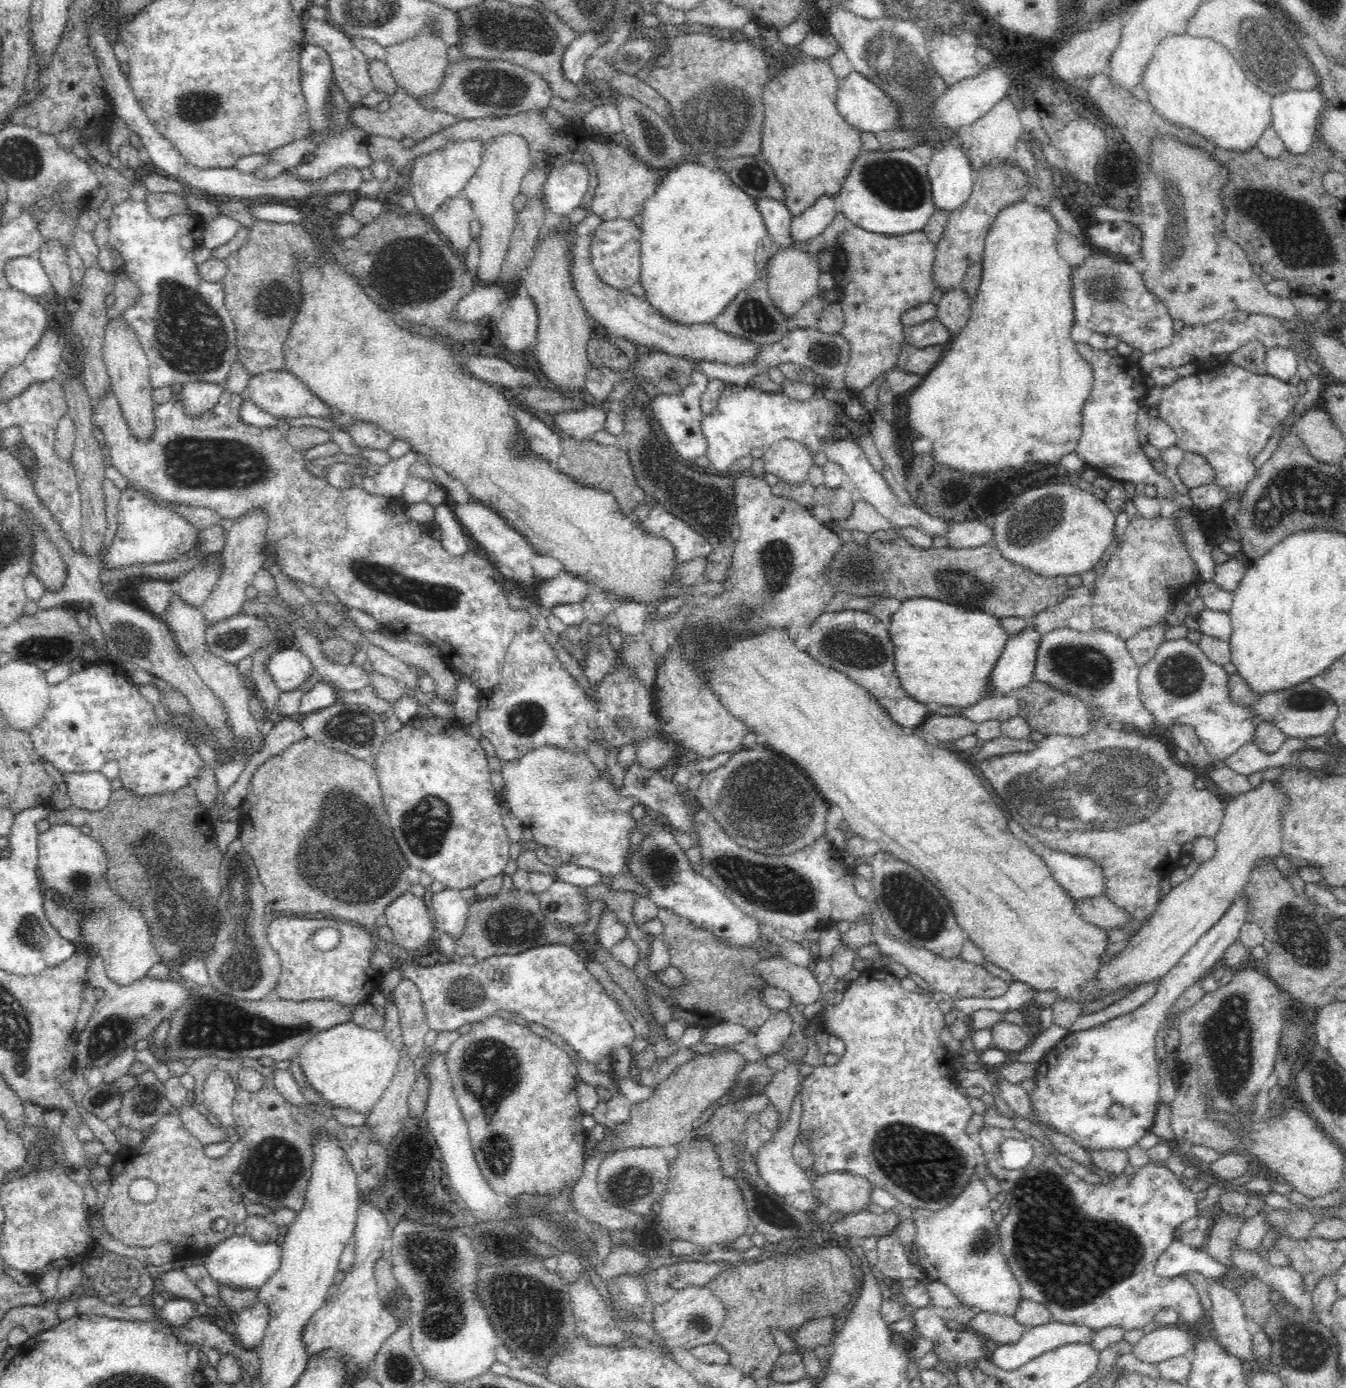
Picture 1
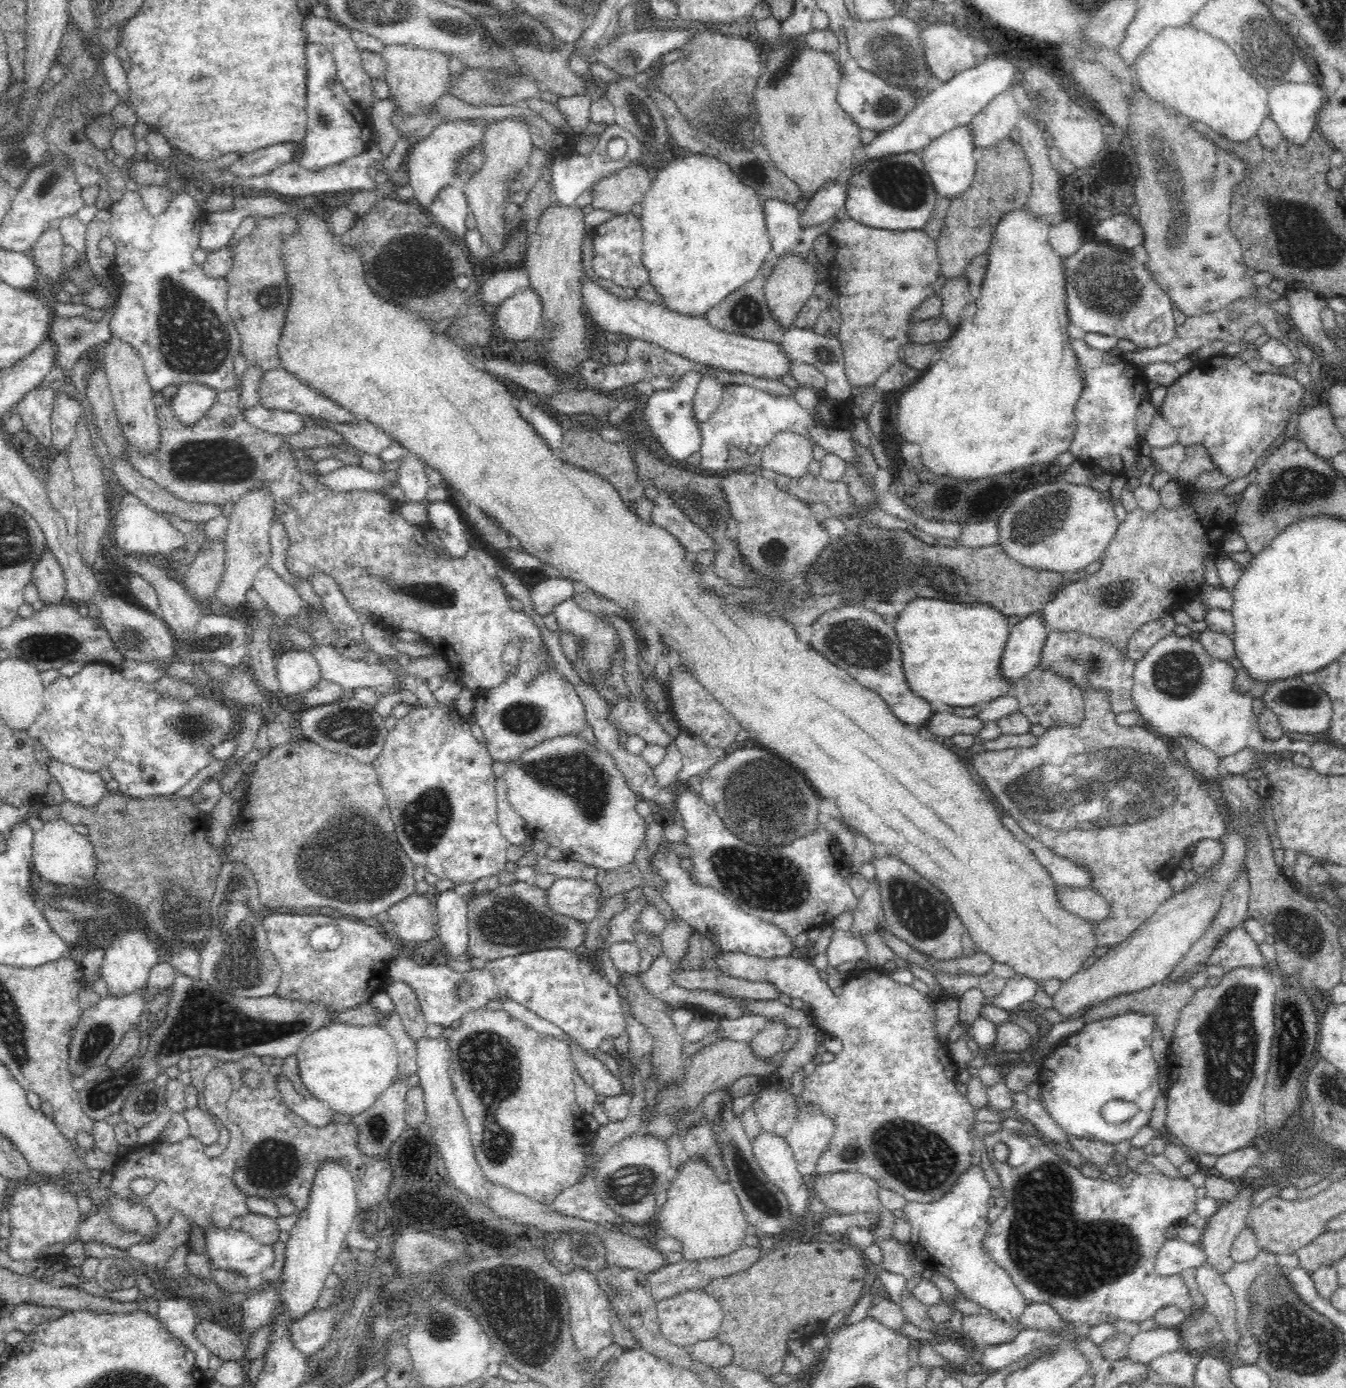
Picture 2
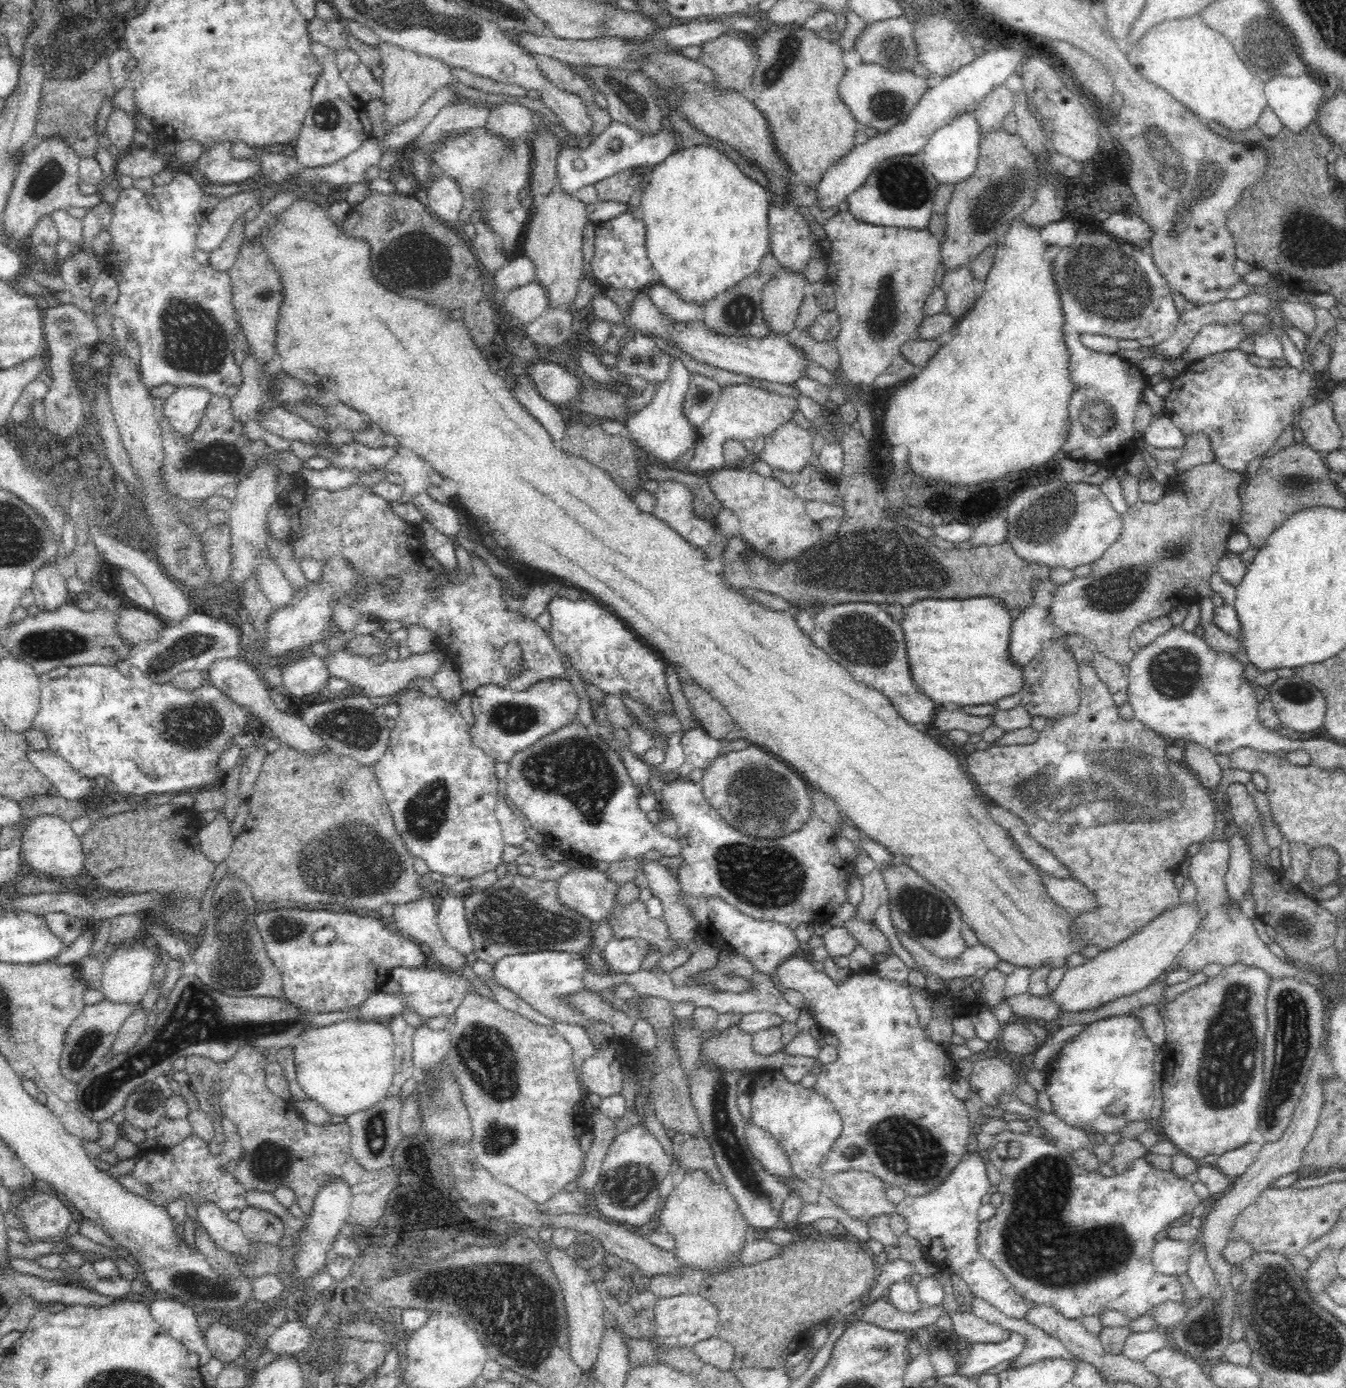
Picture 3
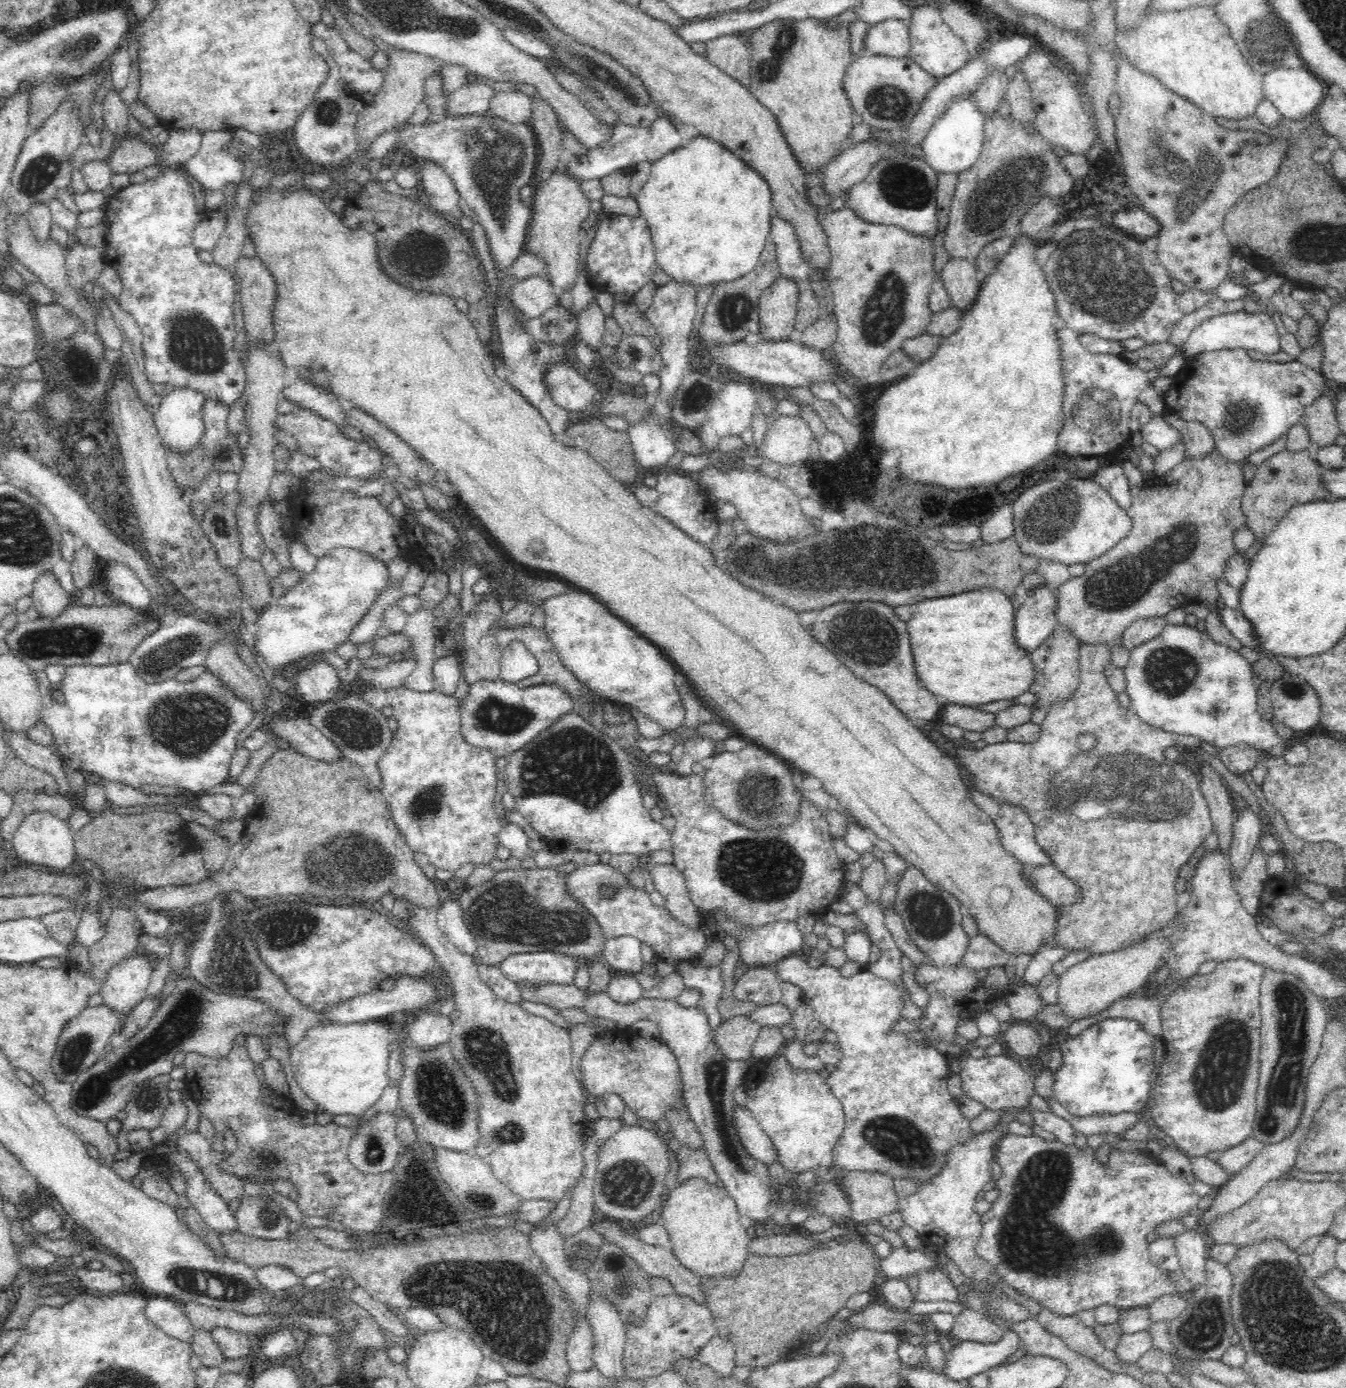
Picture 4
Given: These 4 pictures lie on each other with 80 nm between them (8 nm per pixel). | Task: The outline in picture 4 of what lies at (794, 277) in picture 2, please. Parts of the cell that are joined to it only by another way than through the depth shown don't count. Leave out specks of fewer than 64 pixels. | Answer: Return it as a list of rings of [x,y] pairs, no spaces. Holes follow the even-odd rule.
[[[784,277],[764,289],[758,306],[762,341],[781,341],[794,332],[800,294],[797,283]]]

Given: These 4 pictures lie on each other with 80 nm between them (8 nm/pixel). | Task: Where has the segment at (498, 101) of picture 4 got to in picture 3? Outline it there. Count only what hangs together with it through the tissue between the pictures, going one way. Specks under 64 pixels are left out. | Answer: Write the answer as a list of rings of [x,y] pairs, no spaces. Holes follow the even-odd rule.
[[[504,102],[494,104],[487,120],[487,131],[491,134],[499,134],[509,140],[533,140],[532,113],[528,107],[520,103]]]

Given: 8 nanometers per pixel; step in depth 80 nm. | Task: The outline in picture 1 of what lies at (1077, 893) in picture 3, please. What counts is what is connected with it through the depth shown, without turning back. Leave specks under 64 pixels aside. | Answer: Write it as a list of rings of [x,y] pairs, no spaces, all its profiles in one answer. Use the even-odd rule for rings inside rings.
[[[1105,894],[1094,898],[1074,898],[1074,907],[1084,921],[1105,930],[1120,928],[1132,922],[1130,913],[1116,906]]]

